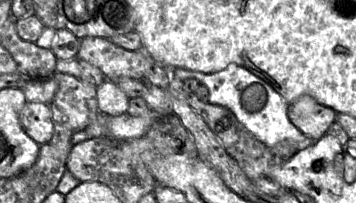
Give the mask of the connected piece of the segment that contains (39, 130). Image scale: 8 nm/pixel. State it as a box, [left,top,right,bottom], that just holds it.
[19,102,54,145]

